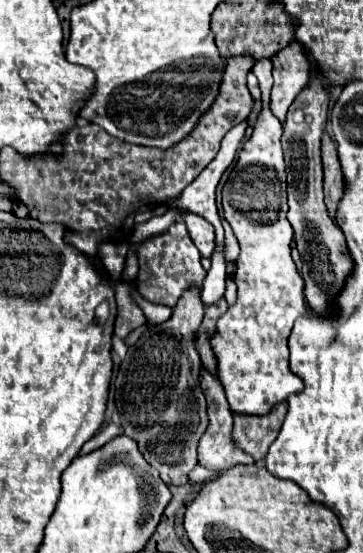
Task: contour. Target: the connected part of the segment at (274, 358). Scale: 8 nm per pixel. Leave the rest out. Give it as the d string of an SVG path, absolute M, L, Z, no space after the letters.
M258 60L252 68L260 82L264 108L258 116L258 122L254 126L252 136L244 142L238 162L240 166L234 166L224 190L222 190L222 206L224 206L224 218L230 222L238 242L240 242L240 256L236 260L236 286L238 286L238 300L228 312L218 320L216 334L212 336L212 348L218 358L218 380L222 382L226 390L226 398L232 412L238 414L268 414L270 408L278 402L284 402L290 394L300 394L304 390L302 378L298 378L288 368L288 336L292 332L292 326L296 318L308 314L308 306L304 300L304 280L300 272L296 270L296 264L290 256L290 244L292 244L292 226L286 220L288 202L286 202L286 172L284 172L284 158L280 148L280 136L282 136L282 124L280 120L270 112L268 108L268 96L272 88L272 60Z

